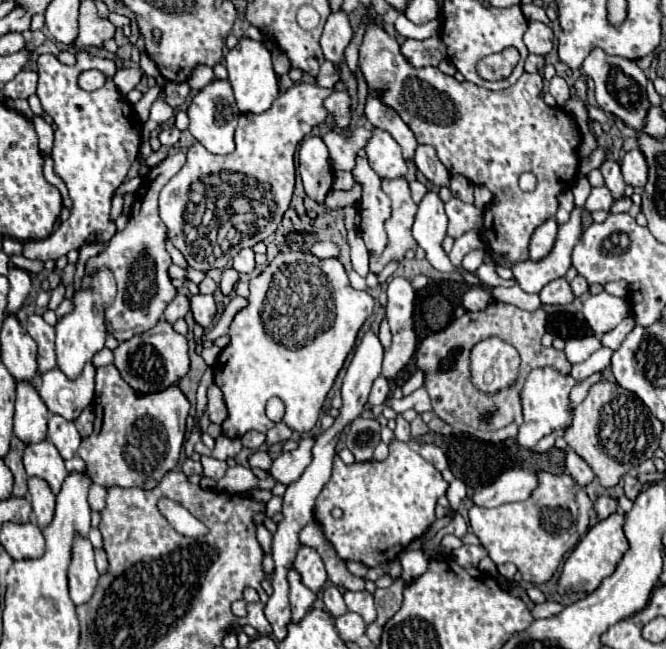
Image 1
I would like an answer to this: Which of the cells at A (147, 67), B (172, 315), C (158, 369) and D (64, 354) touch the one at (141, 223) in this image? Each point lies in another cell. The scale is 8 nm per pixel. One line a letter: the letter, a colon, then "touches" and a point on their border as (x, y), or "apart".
A: apart
B: touches (167, 306)
C: touches (141, 333)
D: touches (113, 298)

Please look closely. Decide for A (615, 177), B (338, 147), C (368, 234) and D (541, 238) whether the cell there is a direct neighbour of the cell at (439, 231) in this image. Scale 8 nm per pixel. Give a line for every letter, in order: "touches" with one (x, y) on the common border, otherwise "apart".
A: apart
B: apart
C: apart
D: apart

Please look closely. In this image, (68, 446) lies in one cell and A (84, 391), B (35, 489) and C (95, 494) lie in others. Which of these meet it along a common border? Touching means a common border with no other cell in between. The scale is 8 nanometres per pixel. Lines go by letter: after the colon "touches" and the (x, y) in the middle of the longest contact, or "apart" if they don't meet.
A: touches (63, 417)
B: apart
C: apart

